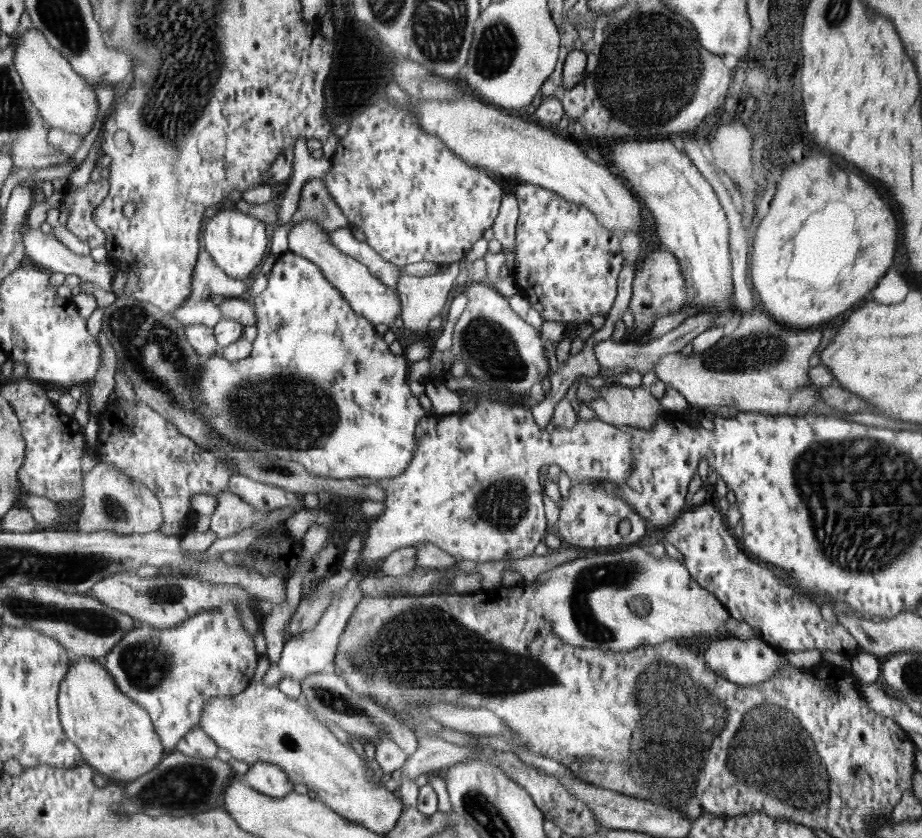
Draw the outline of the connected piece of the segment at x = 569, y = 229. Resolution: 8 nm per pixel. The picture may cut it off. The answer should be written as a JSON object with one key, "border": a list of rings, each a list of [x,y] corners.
{"border":[[[520,183],[517,186],[516,196],[519,201],[519,220],[515,230],[516,250],[514,250],[514,262],[516,264],[512,276],[518,289],[517,294],[525,298],[530,303],[530,307],[540,313],[542,321],[565,322],[569,325],[570,330],[574,330],[575,324],[579,322],[590,322],[593,316],[608,317],[608,313],[611,312],[611,309],[615,305],[618,276],[627,257],[621,250],[621,238],[614,236],[614,233],[611,233],[604,225],[601,225],[598,217],[591,209],[586,208],[584,205],[567,201],[564,197],[552,192],[551,189],[542,188],[540,185]]]}

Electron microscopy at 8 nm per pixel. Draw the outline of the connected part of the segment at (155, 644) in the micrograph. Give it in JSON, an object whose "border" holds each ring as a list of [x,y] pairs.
{"border":[[[226,603],[217,611],[204,611],[191,616],[174,628],[159,629],[138,623],[134,630],[127,632],[126,638],[120,639],[112,647],[101,662],[119,689],[150,713],[164,748],[174,751],[181,738],[199,727],[203,707],[213,696],[236,696],[247,690],[259,662],[258,651],[250,635],[252,632],[261,632],[258,614],[241,617],[234,603]]]}

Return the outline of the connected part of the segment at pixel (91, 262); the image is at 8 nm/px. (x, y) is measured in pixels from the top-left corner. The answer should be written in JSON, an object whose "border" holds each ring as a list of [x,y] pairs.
{"border":[[[25,228],[24,245],[27,250],[27,261],[39,266],[40,270],[46,270],[51,273],[60,273],[66,276],[76,275],[82,282],[92,283],[94,286],[100,286],[102,290],[110,291],[112,280],[116,276],[115,266],[113,263],[98,264],[92,257],[78,256],[72,253],[64,244],[61,244],[53,234],[45,234],[41,229]]]}

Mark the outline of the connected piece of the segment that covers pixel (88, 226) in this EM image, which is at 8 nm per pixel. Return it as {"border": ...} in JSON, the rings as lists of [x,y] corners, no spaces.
{"border":[[[100,178],[85,186],[64,191],[62,208],[67,208],[70,213],[67,220],[67,228],[78,237],[80,241],[88,244],[90,249],[105,246],[107,242],[106,233],[95,224],[94,208],[102,202],[109,193],[110,184],[108,179]]]}

